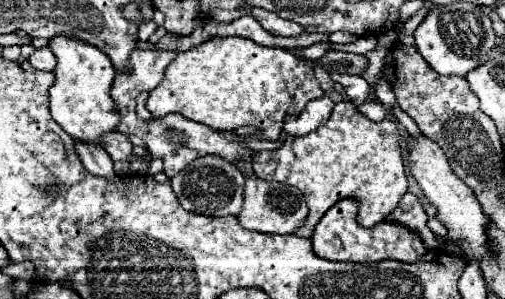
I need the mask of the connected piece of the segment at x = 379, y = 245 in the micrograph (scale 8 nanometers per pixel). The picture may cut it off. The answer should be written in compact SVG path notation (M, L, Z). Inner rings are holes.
M340 199L332 209L320 219L312 233L314 251L318 257L330 259L330 261L354 261L354 263L370 263L370 261L382 261L382 259L398 259L404 263L418 261L424 253L424 241L414 231L394 221L380 221L374 227L362 227L356 219L358 215L358 203L354 199Z

